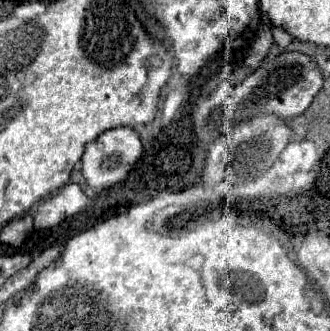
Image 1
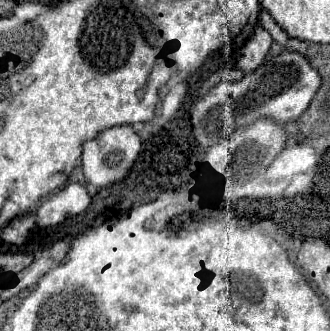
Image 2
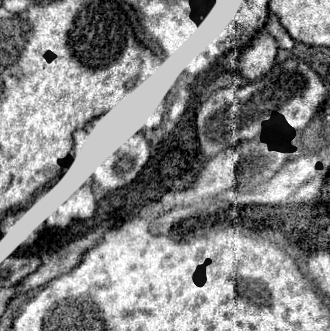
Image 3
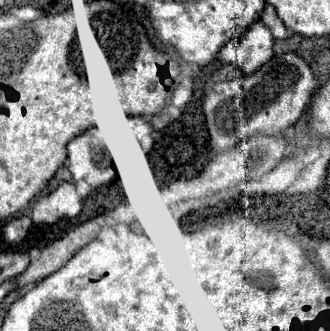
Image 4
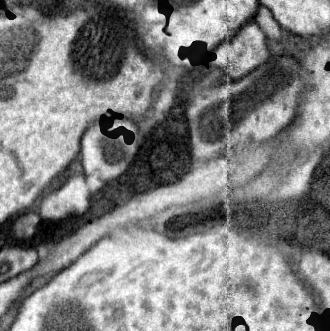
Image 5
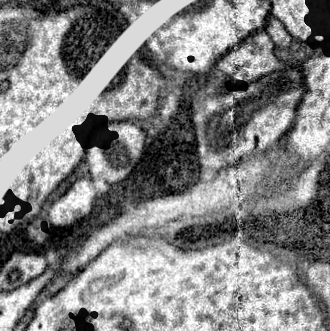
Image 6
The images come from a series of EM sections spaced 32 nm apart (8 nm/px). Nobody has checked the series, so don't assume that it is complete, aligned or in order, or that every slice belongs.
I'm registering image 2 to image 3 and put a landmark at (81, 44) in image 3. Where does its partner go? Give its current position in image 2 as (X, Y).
(89, 50)

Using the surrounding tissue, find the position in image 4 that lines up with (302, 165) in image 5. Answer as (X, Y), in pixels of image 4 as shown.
(314, 161)

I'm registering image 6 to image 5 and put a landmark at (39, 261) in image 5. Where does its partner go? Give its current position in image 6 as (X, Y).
(48, 269)

